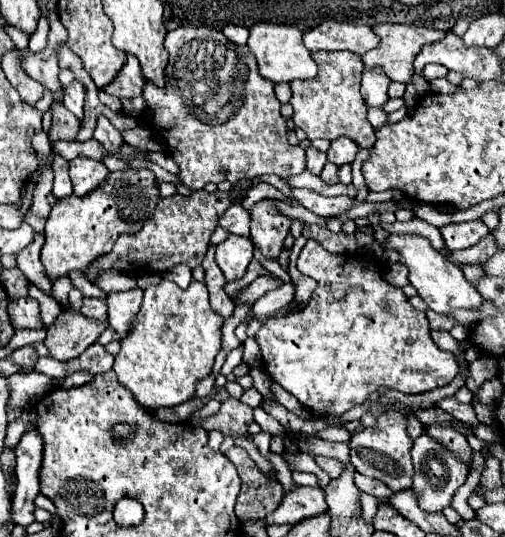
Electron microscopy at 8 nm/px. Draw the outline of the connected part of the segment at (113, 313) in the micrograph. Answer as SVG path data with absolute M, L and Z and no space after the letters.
M134 288L128 292L114 292L108 296L108 324L122 338L132 330L132 322L140 310L142 290Z

